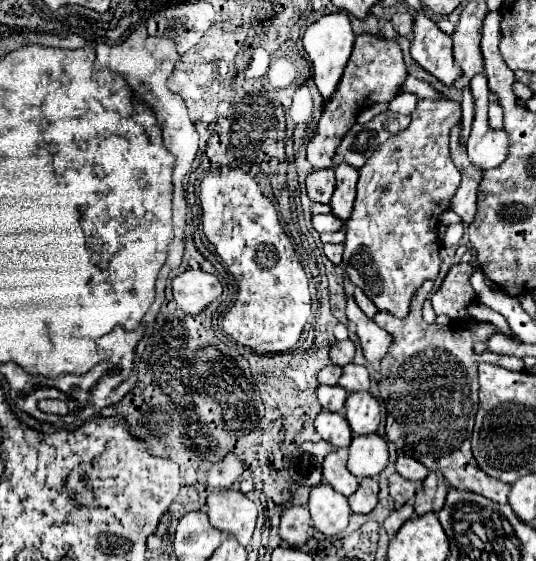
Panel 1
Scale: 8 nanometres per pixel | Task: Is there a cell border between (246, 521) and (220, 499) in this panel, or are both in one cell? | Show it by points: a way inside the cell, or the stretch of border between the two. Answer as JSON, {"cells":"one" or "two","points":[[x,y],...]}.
{"cells":"one","points":[[246,520]]}

